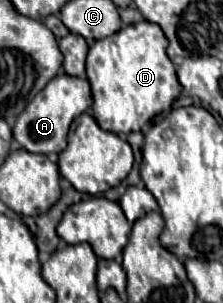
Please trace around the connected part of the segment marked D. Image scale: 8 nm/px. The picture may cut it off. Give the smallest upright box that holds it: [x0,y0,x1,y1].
[86,20,181,134]

